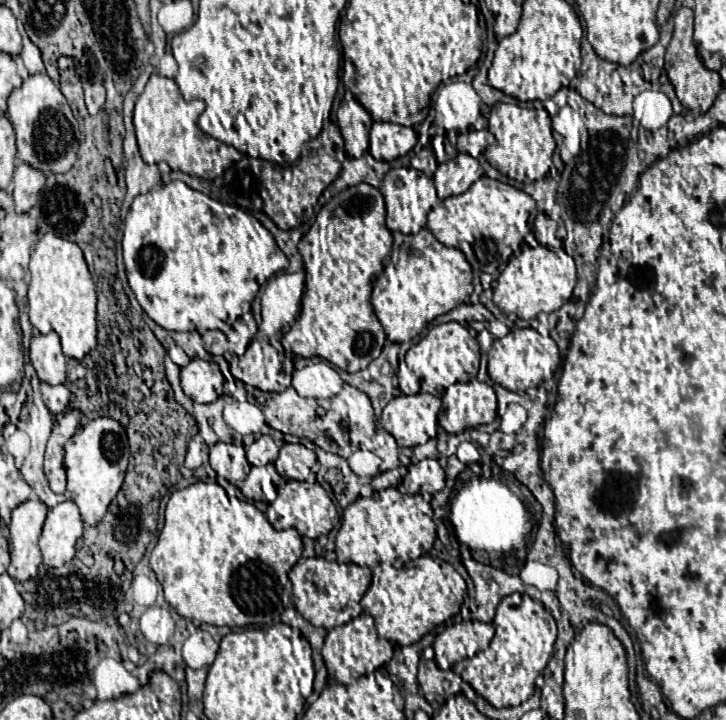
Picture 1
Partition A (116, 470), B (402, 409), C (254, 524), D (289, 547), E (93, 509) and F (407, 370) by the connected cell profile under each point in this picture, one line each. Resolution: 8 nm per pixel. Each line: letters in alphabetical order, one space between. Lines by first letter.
A E
B
C D
F

